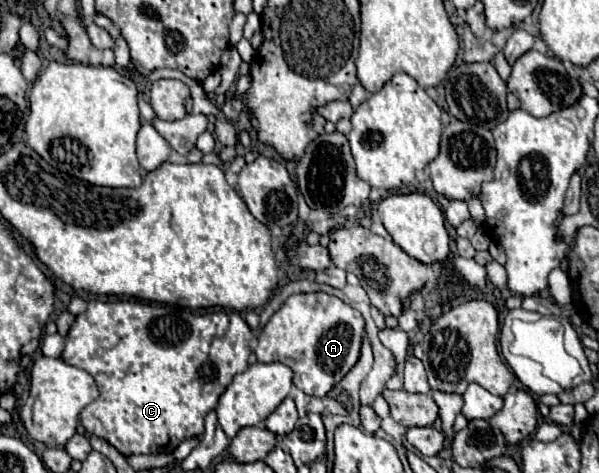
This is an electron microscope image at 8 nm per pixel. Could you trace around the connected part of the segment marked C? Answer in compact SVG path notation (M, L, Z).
M91 300L87 302L87 310L83 314L75 316L75 322L71 324L69 332L65 334L65 350L61 354L61 360L65 364L77 366L81 370L87 370L99 388L99 398L93 400L91 404L87 404L81 414L79 414L79 424L89 432L95 434L103 440L107 440L109 444L113 444L123 456L131 456L131 454L159 454L159 452L173 452L183 440L189 438L199 438L205 428L203 428L203 420L205 416L215 410L219 396L225 392L225 388L231 384L233 376L239 372L245 372L249 368L249 354L251 354L251 328L247 326L247 322L237 314L237 312L227 312L227 310L217 310L217 312L207 312L207 314L195 314L191 310L183 310L183 308L169 308L169 306L161 306L161 304L147 304L147 302L101 302L101 300Z

